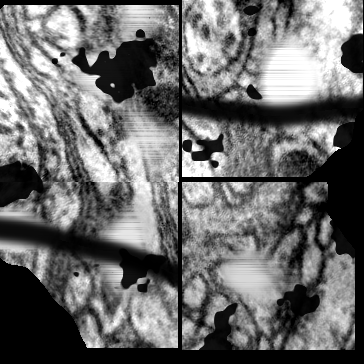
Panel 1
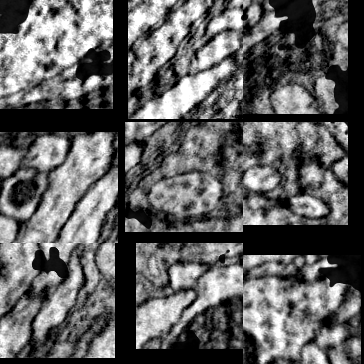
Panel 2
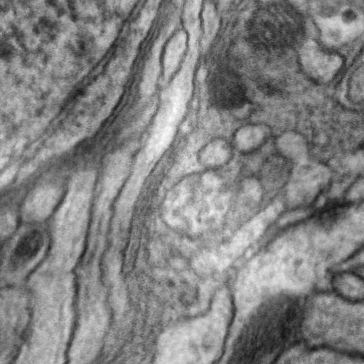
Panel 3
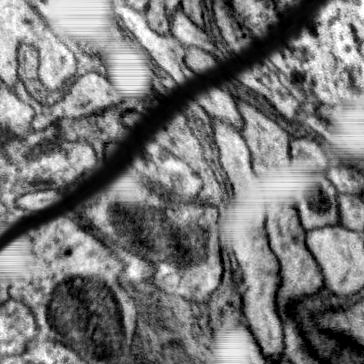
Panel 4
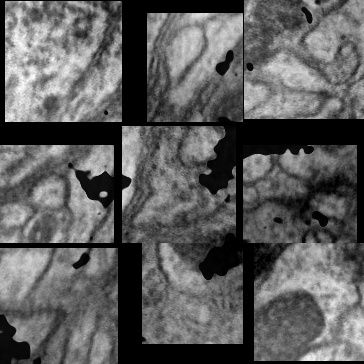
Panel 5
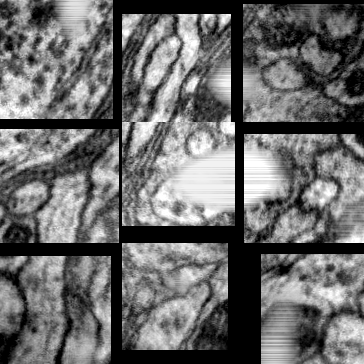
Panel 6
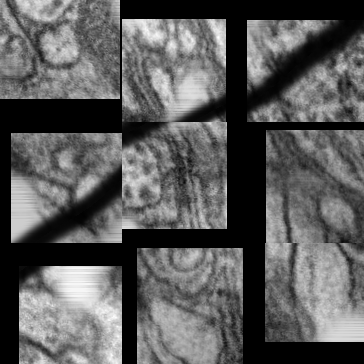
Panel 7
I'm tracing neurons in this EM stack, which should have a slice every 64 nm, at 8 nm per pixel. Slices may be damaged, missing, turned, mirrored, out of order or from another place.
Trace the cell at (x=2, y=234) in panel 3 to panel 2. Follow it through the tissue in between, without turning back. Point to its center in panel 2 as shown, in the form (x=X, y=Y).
(x=0, y=163)

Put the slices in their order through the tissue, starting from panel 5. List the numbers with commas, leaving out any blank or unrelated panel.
5, 4, 2, 6, 3, 1, 7

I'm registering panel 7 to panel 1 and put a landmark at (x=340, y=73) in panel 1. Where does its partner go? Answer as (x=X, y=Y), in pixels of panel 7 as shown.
(x=95, y=324)

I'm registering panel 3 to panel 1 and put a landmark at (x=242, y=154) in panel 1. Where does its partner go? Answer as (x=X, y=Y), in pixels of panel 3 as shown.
(x=104, y=356)

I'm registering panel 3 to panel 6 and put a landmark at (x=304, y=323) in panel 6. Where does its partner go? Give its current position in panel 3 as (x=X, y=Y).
(x=292, y=309)

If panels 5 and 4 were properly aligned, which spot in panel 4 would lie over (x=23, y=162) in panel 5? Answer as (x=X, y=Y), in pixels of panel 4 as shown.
(x=324, y=119)

